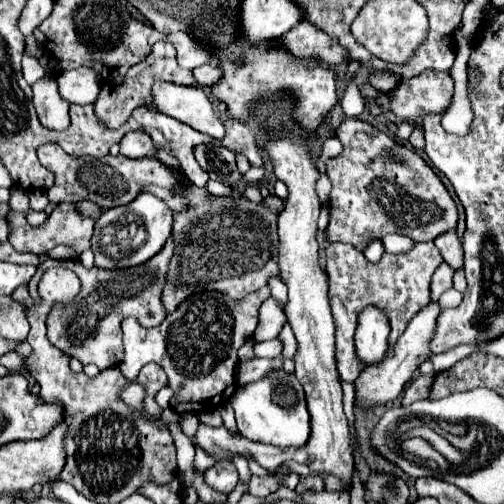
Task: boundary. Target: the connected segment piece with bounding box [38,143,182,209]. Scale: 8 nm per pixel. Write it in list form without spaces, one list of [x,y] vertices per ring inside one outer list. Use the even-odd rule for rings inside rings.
[[[42,145],[38,149],[38,159],[40,163],[54,173],[54,185],[48,189],[48,199],[52,203],[76,203],[82,199],[98,203],[102,209],[110,209],[116,205],[128,205],[134,201],[140,193],[142,187],[146,185],[160,185],[174,189],[182,179],[180,175],[176,177],[176,171],[166,169],[162,163],[158,163],[154,157],[146,159],[128,159],[124,155],[106,155],[106,157],[72,157],[64,153],[58,145]]]

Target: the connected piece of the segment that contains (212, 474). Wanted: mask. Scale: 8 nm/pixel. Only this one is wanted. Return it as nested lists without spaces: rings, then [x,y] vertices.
[[[230,461],[212,465],[210,469],[204,471],[204,477],[208,481],[208,487],[220,493],[232,493],[234,487],[238,485],[238,471]]]

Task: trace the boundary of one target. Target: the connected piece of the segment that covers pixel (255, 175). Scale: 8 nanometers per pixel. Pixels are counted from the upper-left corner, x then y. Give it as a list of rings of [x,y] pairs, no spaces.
[[[252,167],[248,173],[244,173],[242,179],[246,185],[260,185],[262,177],[264,177],[264,167]]]

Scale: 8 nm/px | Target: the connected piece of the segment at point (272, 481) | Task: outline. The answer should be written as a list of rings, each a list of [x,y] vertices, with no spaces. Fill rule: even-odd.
[[[252,475],[252,479],[250,479],[250,493],[256,495],[256,497],[266,497],[268,493],[272,493],[272,491],[278,489],[276,481],[278,481],[276,475],[270,477],[270,479],[260,479],[260,477]]]

